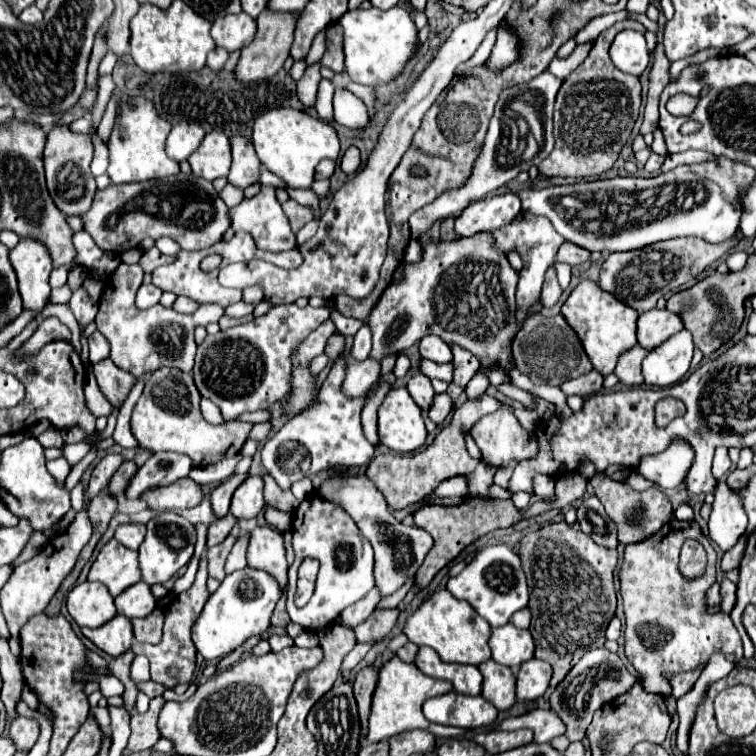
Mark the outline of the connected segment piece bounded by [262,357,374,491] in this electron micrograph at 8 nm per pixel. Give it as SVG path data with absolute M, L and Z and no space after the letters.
M338 357L328 379L320 389L320 403L286 421L286 425L266 441L262 449L262 465L276 479L276 483L288 491L294 481L310 473L330 471L336 467L360 467L374 457L374 447L366 441L360 425L360 411L364 399L346 399L340 391L344 381L346 361Z

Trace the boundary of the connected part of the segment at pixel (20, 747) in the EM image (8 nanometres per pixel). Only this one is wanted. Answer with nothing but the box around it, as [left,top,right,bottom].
[8,717,38,751]

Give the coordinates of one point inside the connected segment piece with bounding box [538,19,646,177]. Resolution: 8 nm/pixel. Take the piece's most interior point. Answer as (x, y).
(597, 106)

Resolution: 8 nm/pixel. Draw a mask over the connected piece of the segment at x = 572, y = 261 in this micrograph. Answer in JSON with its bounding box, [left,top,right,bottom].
[556,241,590,265]

